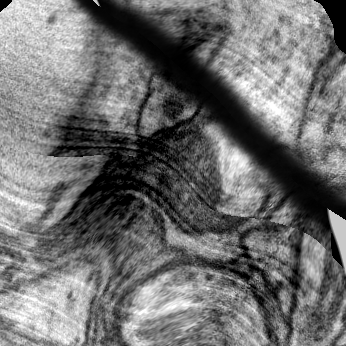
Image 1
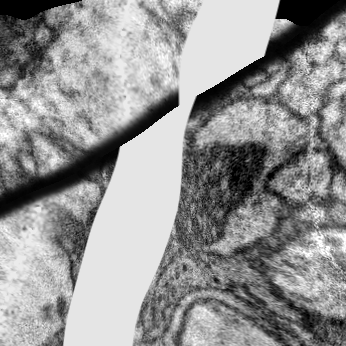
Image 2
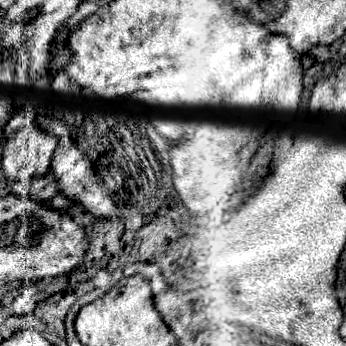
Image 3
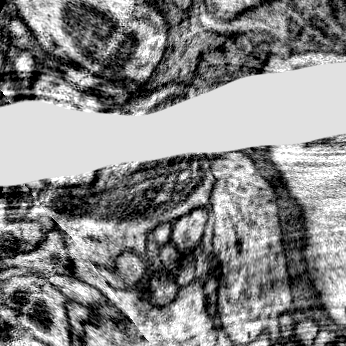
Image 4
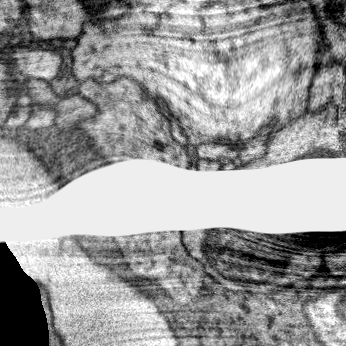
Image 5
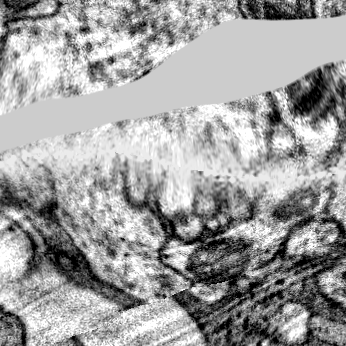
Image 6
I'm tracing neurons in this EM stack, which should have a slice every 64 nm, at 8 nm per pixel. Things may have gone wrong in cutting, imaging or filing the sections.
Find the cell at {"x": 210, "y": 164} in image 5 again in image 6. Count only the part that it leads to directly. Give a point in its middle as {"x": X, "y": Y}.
{"x": 189, "y": 229}

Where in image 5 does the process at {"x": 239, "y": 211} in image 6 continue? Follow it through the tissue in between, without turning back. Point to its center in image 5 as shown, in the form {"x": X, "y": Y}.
{"x": 253, "y": 151}

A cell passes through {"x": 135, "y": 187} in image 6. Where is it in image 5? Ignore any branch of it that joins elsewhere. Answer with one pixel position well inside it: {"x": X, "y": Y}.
{"x": 178, "y": 134}

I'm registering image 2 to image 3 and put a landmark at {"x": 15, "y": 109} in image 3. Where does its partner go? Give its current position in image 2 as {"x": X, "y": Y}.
{"x": 324, "y": 136}

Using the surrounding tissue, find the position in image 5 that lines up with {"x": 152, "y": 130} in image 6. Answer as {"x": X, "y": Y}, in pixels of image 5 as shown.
{"x": 214, "y": 125}

